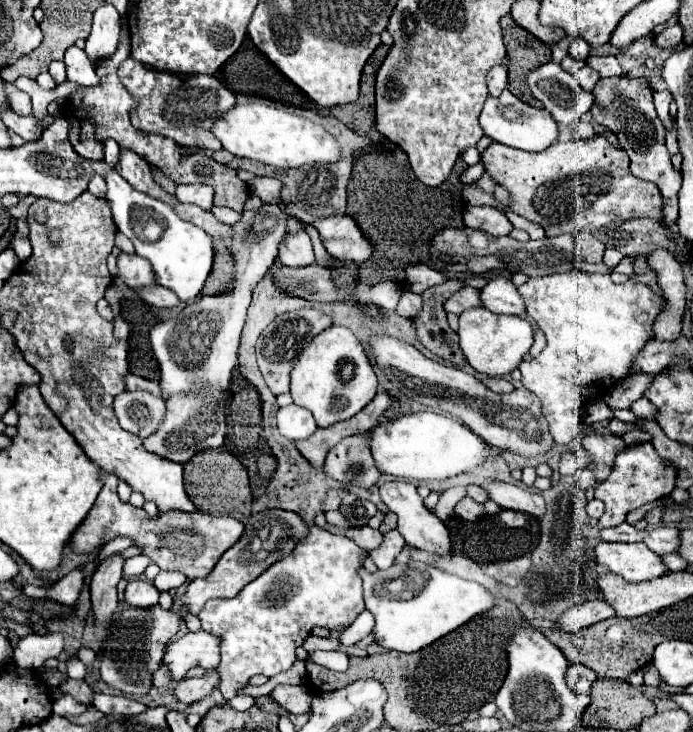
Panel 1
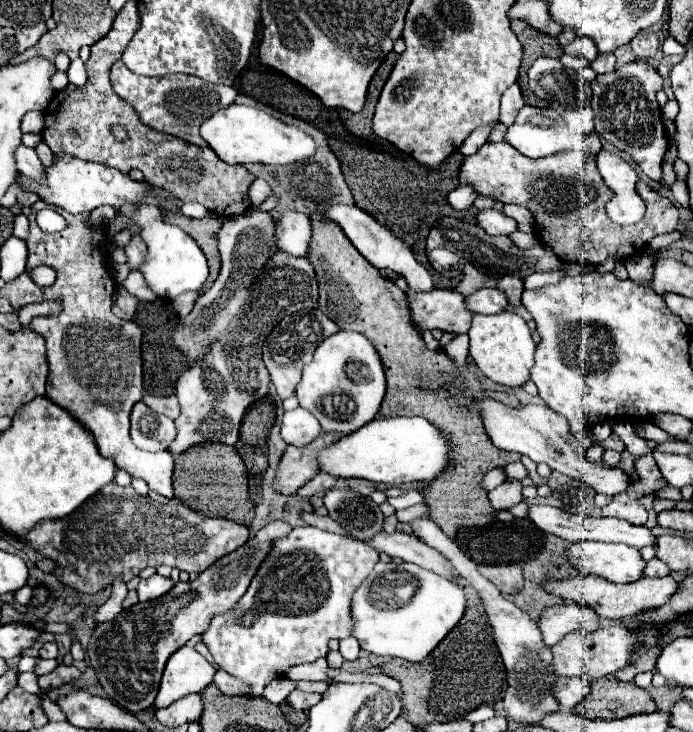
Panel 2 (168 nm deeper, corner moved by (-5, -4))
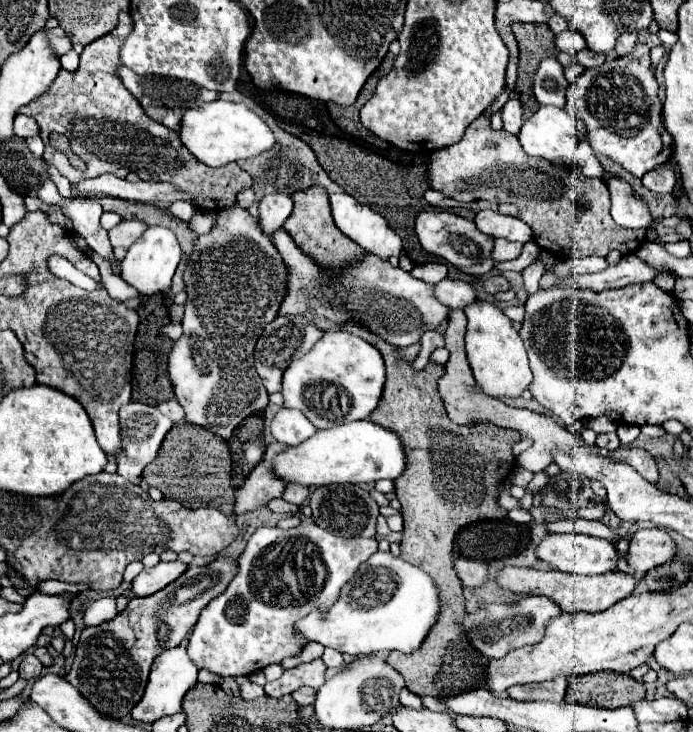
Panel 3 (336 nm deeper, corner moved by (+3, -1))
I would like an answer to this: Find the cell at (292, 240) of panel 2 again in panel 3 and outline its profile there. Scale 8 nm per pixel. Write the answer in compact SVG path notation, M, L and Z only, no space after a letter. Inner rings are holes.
M275 193L275 195L265 195L259 201L259 223L261 229L271 235L275 229L283 227L285 219L291 215L293 211L293 201L289 195L283 193Z

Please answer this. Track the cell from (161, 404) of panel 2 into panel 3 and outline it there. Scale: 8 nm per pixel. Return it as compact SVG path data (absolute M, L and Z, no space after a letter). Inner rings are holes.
M177 399L163 401L163 403L157 405L157 409L159 409L163 415L167 415L173 423L179 423L181 419L185 419L185 411L183 411L183 407L177 403Z

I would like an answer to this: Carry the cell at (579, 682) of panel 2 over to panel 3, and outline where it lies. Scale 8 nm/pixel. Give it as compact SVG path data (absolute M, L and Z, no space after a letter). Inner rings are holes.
M555 677L551 681L543 681L537 685L513 685L507 689L511 699L517 701L553 701L561 703L567 691L567 677Z

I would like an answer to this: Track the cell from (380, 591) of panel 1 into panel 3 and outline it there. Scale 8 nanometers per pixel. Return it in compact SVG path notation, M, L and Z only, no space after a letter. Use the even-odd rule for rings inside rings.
M377 551L357 569L353 579L343 585L339 599L325 613L319 609L311 611L295 623L295 631L303 635L305 643L315 641L323 647L333 647L353 657L395 649L413 653L427 637L437 613L439 591L435 589L431 577L401 557L393 557L391 551Z

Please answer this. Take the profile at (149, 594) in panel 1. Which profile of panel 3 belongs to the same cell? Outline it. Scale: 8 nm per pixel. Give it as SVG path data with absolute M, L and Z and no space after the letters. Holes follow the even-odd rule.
M161 561L151 569L143 569L135 581L133 581L133 593L137 597L145 597L145 595L153 595L157 591L161 591L163 587L167 587L169 583L173 583L179 575L183 575L187 571L187 565L181 561Z

